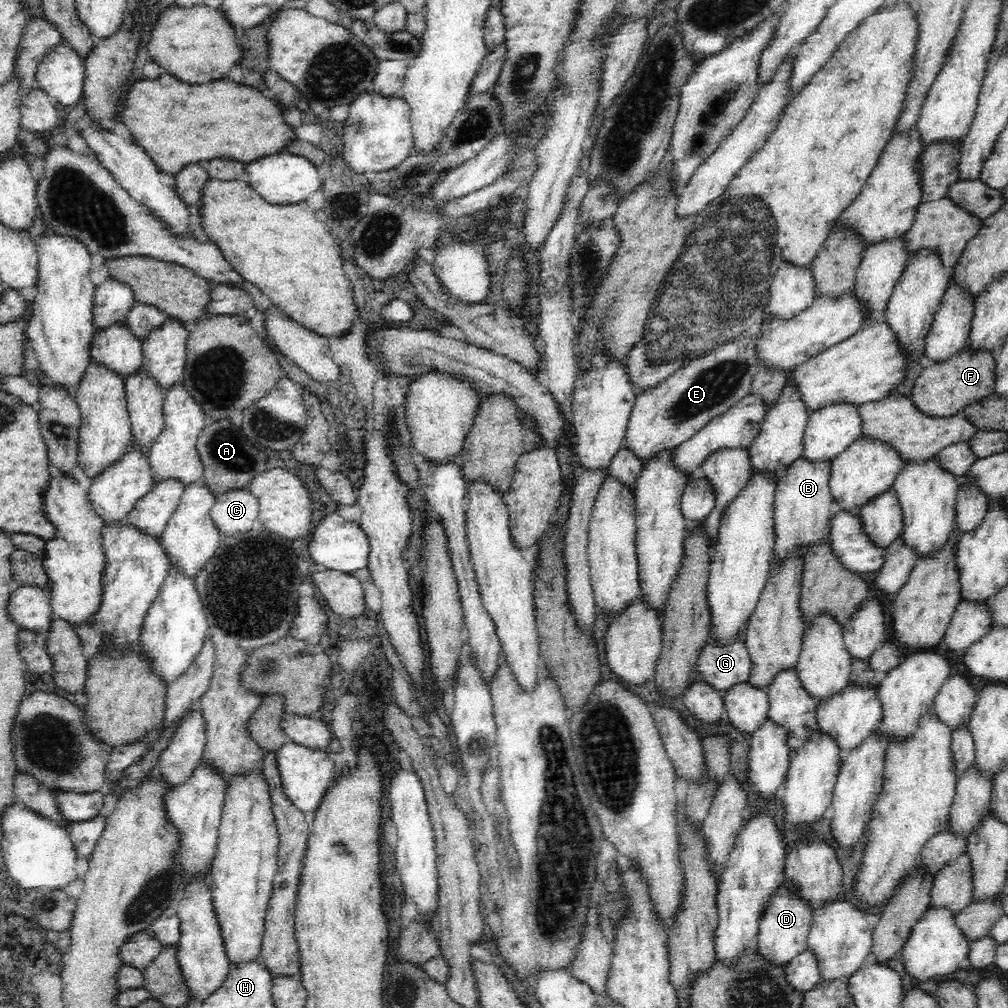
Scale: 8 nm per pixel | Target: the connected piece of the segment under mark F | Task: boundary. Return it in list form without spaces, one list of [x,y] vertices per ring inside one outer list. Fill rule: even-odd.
[[[968,345],[956,354],[939,361],[925,363],[914,379],[910,390],[912,400],[918,409],[931,416],[946,416],[958,414],[964,408],[980,397],[994,392],[996,382],[996,353],[990,350],[973,350]]]

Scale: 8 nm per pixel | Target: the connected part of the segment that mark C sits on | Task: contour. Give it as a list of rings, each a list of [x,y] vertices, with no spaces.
[[[248,487],[228,489],[215,498],[211,515],[222,535],[246,532],[258,525],[258,498]]]

